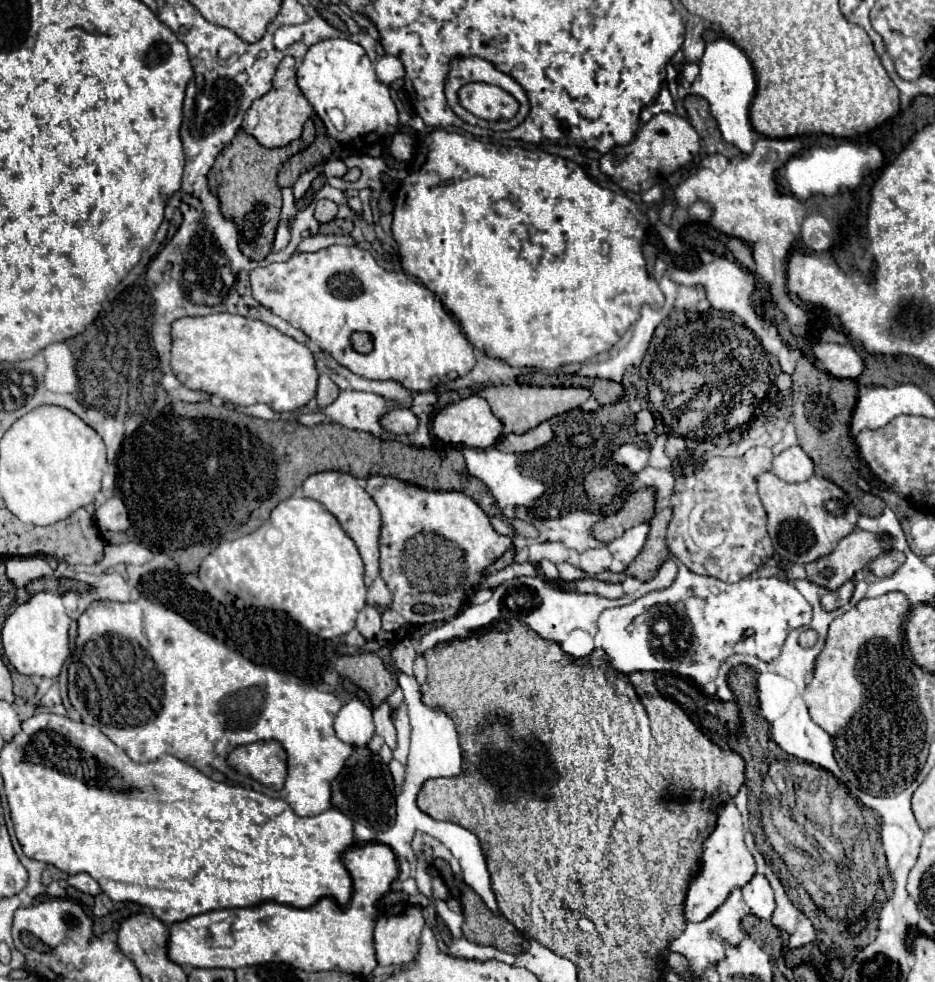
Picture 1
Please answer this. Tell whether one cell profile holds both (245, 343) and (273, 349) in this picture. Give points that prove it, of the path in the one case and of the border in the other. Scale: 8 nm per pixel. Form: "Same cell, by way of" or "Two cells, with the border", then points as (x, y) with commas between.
Same cell, by way of (258, 344)

